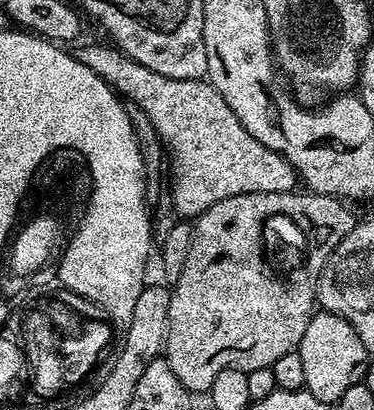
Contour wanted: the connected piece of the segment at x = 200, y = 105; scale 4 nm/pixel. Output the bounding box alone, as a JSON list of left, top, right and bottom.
[76,42,300,216]

